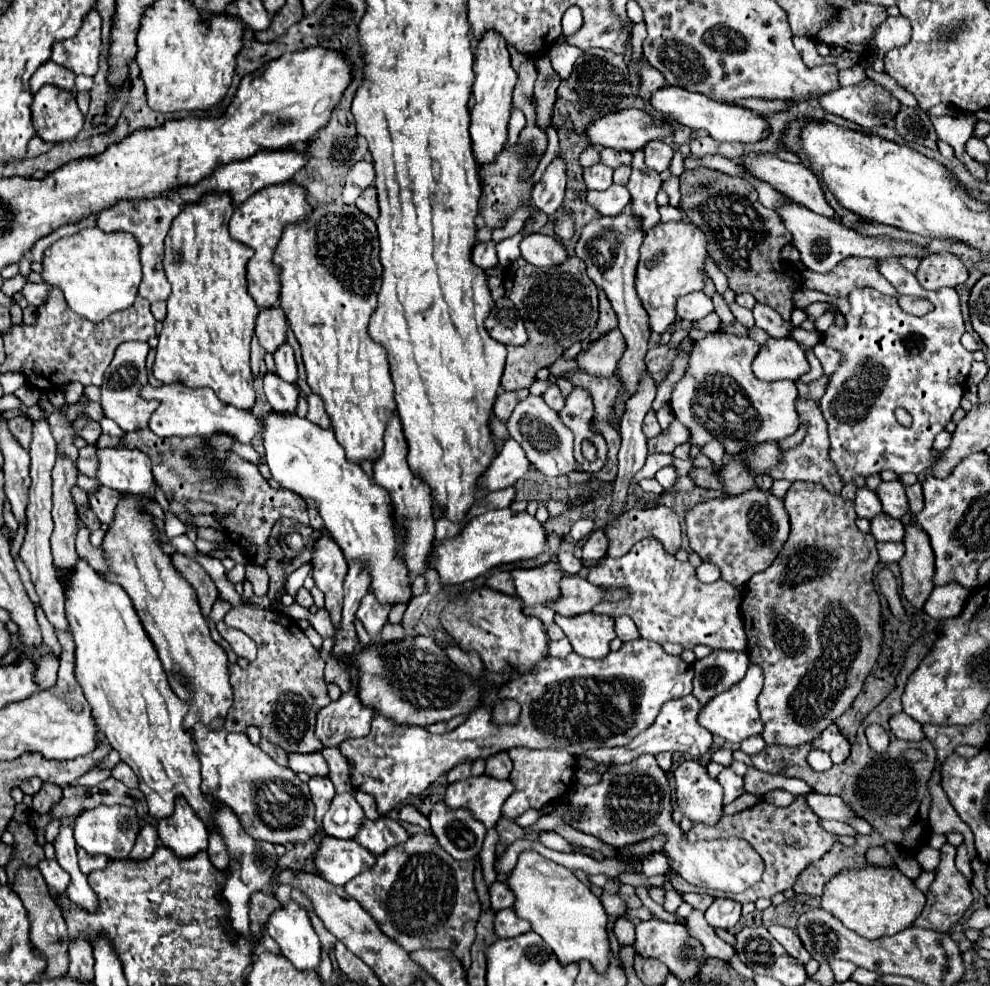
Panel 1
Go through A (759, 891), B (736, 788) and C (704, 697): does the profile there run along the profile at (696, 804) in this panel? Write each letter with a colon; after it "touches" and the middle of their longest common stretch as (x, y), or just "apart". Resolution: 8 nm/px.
A: touches (708, 823)
B: touches (722, 790)
C: apart

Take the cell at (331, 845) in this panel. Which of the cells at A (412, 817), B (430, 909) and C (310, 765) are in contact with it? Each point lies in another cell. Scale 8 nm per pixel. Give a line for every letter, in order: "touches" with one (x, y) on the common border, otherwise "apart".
A: apart
B: touches (361, 872)
C: apart

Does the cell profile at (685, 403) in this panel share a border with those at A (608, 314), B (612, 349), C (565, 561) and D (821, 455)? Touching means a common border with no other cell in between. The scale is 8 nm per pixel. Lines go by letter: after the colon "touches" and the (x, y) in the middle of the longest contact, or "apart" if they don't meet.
A: apart
B: apart
C: apart
D: touches (758, 443)

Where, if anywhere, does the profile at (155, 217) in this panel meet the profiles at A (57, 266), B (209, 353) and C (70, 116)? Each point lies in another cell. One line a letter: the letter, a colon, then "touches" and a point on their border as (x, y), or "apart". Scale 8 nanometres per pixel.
A: touches (138, 248)
B: touches (164, 251)
C: apart

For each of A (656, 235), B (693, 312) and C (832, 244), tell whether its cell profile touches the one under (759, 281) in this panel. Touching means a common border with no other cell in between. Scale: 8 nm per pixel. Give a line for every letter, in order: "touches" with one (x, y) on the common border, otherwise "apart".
A: touches (704, 237)
B: apart
C: touches (783, 224)

